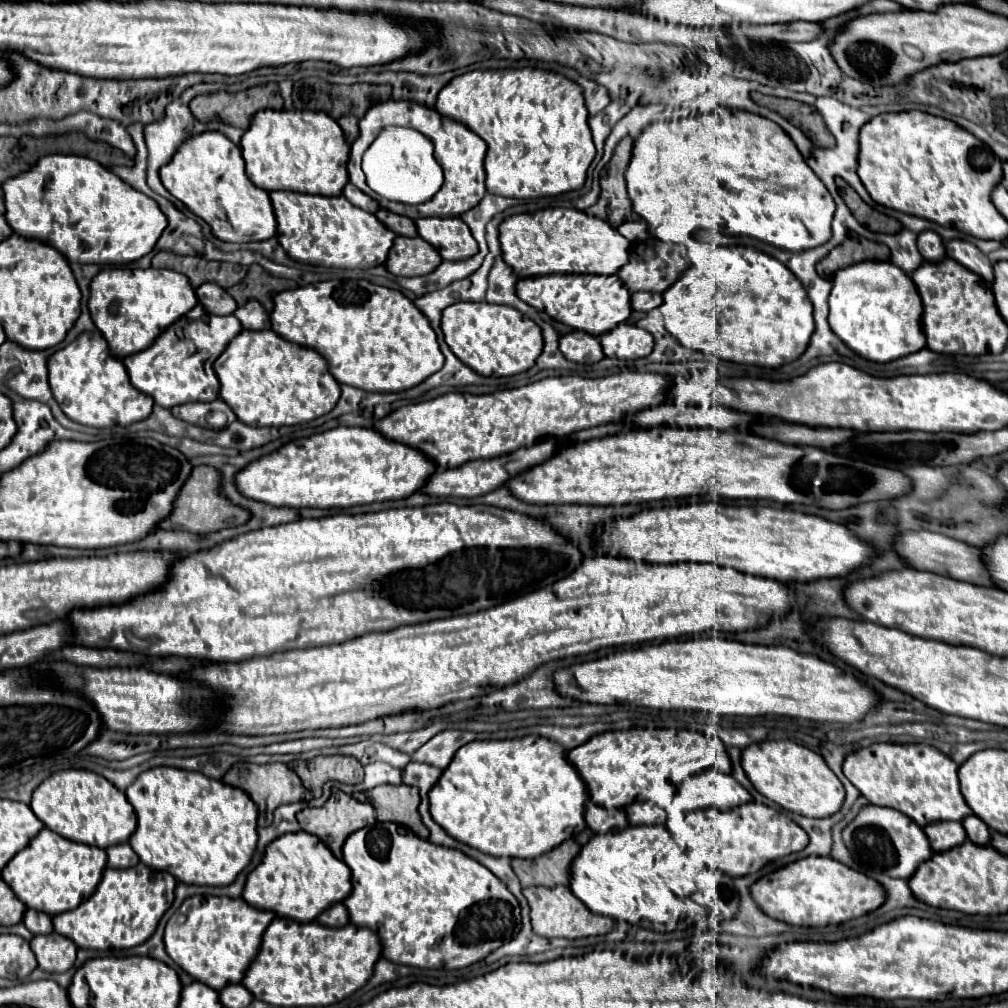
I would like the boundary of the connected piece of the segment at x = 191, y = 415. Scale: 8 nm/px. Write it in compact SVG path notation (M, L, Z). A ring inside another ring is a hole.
M216 399L216 401L210 401L210 403L184 403L184 405L178 405L178 407L172 407L170 409L174 417L186 421L186 423L194 423L198 427L208 427L206 423L206 415L210 411L222 411L228 415L228 423L236 421L236 415L234 411L222 401L222 399Z

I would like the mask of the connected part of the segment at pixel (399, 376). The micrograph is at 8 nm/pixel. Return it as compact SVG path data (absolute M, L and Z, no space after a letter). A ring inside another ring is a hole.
M364 279L346 281L322 281L304 285L292 291L280 291L274 297L274 309L270 313L272 329L286 341L310 347L318 351L330 365L330 373L338 383L358 387L374 393L396 393L420 385L444 365L444 355L438 347L436 333L428 319L414 307L414 303L400 291L374 285Z

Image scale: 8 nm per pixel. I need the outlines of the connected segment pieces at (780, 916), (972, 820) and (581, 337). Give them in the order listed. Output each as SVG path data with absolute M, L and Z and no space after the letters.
M804 857L760 877L750 895L776 921L786 921L798 927L826 927L848 919L862 917L884 903L884 887L874 879L834 861L832 857Z
M970 815L970 817L962 819L962 825L964 825L966 835L972 843L976 843L976 845L988 845L990 843L990 829L976 815Z
M572 331L560 337L560 351L574 363L596 363L604 359L600 341L584 331Z

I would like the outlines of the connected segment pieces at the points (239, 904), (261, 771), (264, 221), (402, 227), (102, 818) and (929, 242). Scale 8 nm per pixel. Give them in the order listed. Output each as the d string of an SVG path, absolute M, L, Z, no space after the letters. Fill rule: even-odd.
M194 895L168 919L164 929L166 953L174 963L196 981L220 991L226 985L240 983L252 957L258 953L262 933L276 915L248 905L244 899Z
M284 763L248 765L240 781L240 787L258 805L258 825L272 823L272 813L284 803L296 803L302 799L304 787L300 777Z
M206 131L190 137L172 161L160 169L160 179L164 187L194 215L202 217L210 225L212 235L222 241L246 243L276 237L276 217L270 195L248 181L240 149L222 133Z
M378 209L376 211L376 217L390 229L394 231L396 235L404 235L404 237L416 237L416 225L412 219L404 217L404 215L396 215L392 211L386 211L386 209Z
M64 769L44 779L36 787L30 807L50 831L70 841L94 845L100 849L128 841L136 827L136 811L128 797L102 775L86 769Z
M934 231L918 233L918 251L926 261L932 261L932 263L934 261L942 261L942 257L946 257L944 241Z

